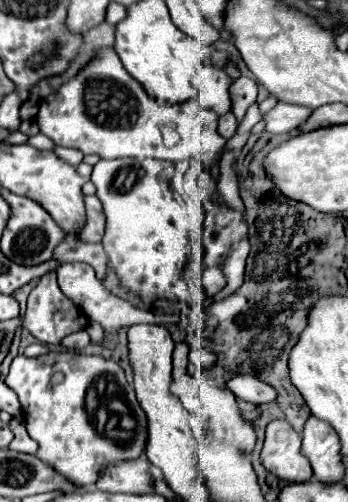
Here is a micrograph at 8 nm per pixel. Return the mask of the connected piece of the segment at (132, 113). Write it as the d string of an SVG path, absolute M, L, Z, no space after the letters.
M102 49L100 51L100 55L94 59L94 61L90 61L88 63L88 67L84 67L74 79L70 79L68 83L64 83L54 95L50 95L50 97L46 97L42 103L40 103L40 111L38 111L38 115L36 115L36 123L38 123L38 127L40 127L40 133L44 133L44 135L48 135L56 145L60 145L60 147L74 147L74 149L80 149L84 155L92 155L92 153L96 153L96 155L100 155L102 159L120 159L120 157L136 157L136 159L166 159L166 161L178 161L178 159L184 159L184 127L182 127L182 133L180 133L180 143L178 145L166 145L164 143L164 129L172 129L172 131L180 131L178 129L178 121L176 121L176 115L180 115L180 113L184 113L184 105L190 105L190 103L182 103L182 105L166 105L166 103L158 103L156 99L152 99L150 95L146 95L146 91L124 71L124 67L122 67L122 63L120 63L120 59L118 59L118 55L116 55L116 51L114 49Z

